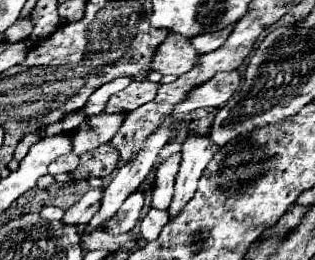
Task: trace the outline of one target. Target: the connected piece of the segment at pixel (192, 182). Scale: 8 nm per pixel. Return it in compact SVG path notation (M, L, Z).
M192 133L186 137L186 141L182 143L182 163L180 163L180 171L176 175L174 199L168 207L170 217L174 217L178 213L178 209L182 209L188 203L188 199L192 199L192 195L198 187L200 175L216 151L218 151L218 147L212 143L208 133L204 133L204 135Z

